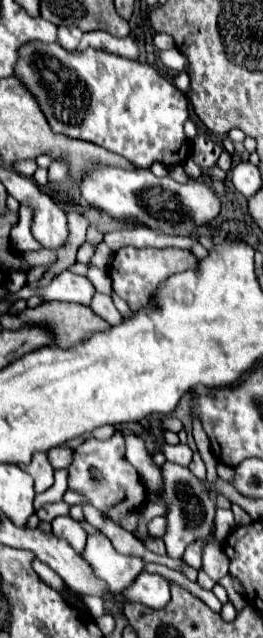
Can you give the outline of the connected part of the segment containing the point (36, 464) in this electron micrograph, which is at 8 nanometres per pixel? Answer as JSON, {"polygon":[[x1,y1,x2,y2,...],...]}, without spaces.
{"polygon":[[36,452,32,462,30,462,30,466,20,464,20,468,34,478,34,490,36,492,48,490,52,486,52,482,54,482,54,478,52,478,54,468,50,466,50,460,48,460,46,452]]}

